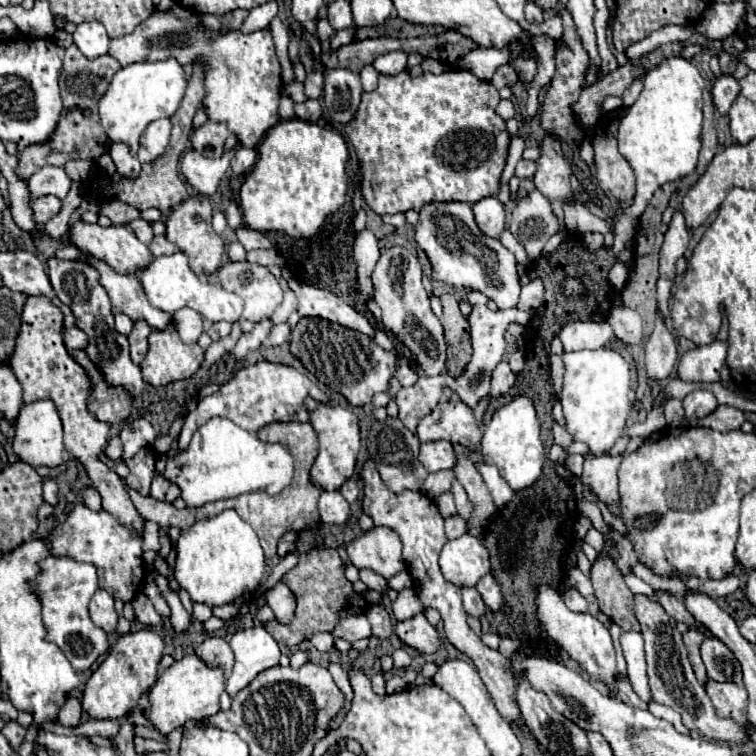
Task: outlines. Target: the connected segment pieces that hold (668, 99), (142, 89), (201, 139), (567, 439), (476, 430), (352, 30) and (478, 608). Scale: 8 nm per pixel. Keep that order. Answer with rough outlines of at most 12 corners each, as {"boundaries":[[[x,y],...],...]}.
{"boundaries":[[[688,59],[644,77],[620,121],[634,203],[616,257],[652,193],[696,171],[704,79]],[[176,59],[134,63],[98,101],[112,143],[136,155],[146,125],[184,97]],[[206,121],[192,135],[192,147],[208,159],[222,157],[228,129]],[[552,425],[554,441],[568,447],[574,439],[572,435],[558,425]],[[462,401],[438,403],[418,423],[420,441],[474,449],[482,429]],[[354,25],[332,37],[332,49],[350,43],[356,37]],[[464,587],[464,609],[468,615],[486,613],[476,587]]]}

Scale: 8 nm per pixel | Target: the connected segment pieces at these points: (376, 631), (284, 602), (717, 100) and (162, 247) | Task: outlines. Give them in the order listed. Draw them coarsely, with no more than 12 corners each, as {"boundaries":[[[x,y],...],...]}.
{"boundaries":[[[372,605],[366,617],[372,625],[372,635],[388,639],[392,621],[382,605]],[[280,581],[268,589],[266,603],[276,621],[288,625],[296,609],[294,593]],[[732,75],[716,81],[712,95],[722,115],[740,93],[740,83]],[[154,235],[148,243],[152,255],[170,255],[178,247],[164,235]]]}

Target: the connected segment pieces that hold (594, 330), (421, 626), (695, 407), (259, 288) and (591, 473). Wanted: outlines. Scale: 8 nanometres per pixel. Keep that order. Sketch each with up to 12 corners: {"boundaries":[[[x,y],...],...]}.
{"boundaries":[[[606,321],[568,323],[564,351],[604,347],[614,337]],[[424,613],[396,623],[396,635],[420,653],[440,647]],[[696,389],[682,399],[686,419],[700,419],[718,407],[710,391]],[[226,263],[218,279],[262,321],[282,303],[276,277],[256,263]],[[618,457],[584,459],[582,483],[620,517]]]}

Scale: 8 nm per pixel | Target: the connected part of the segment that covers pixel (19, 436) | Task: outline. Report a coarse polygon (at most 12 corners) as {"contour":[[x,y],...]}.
{"contour":[[52,401],[20,409],[12,449],[32,467],[62,463]]}

